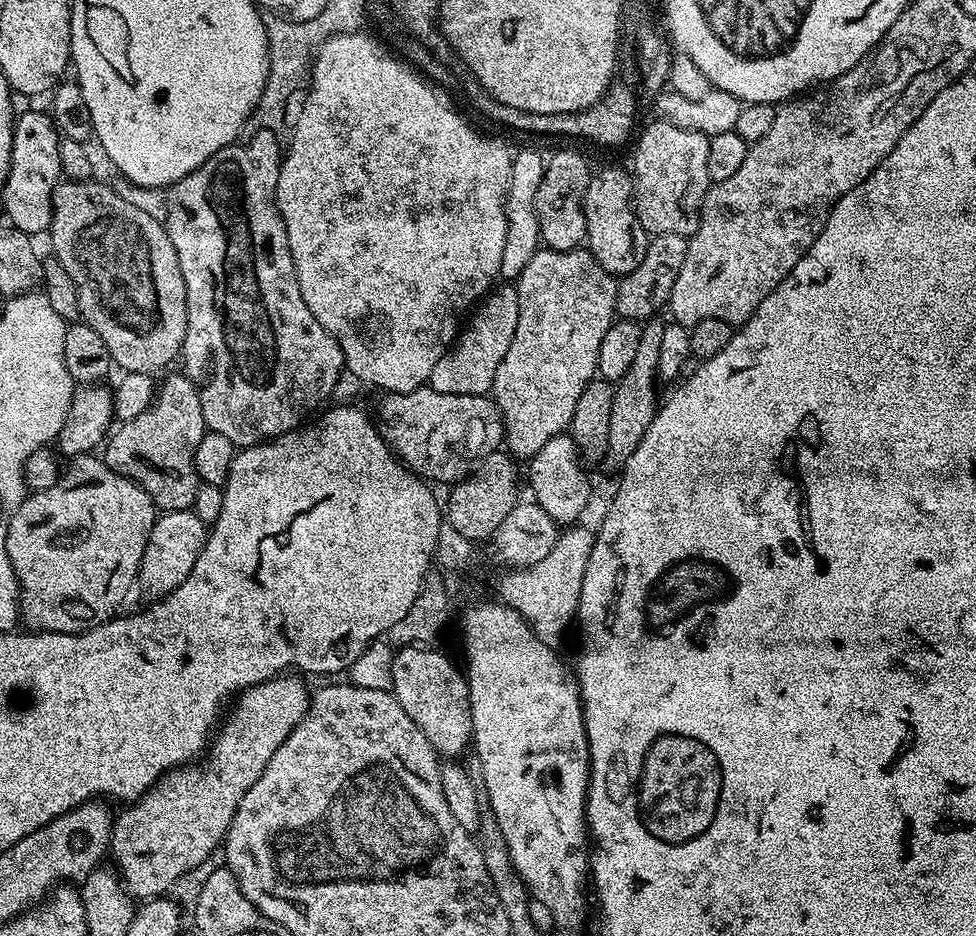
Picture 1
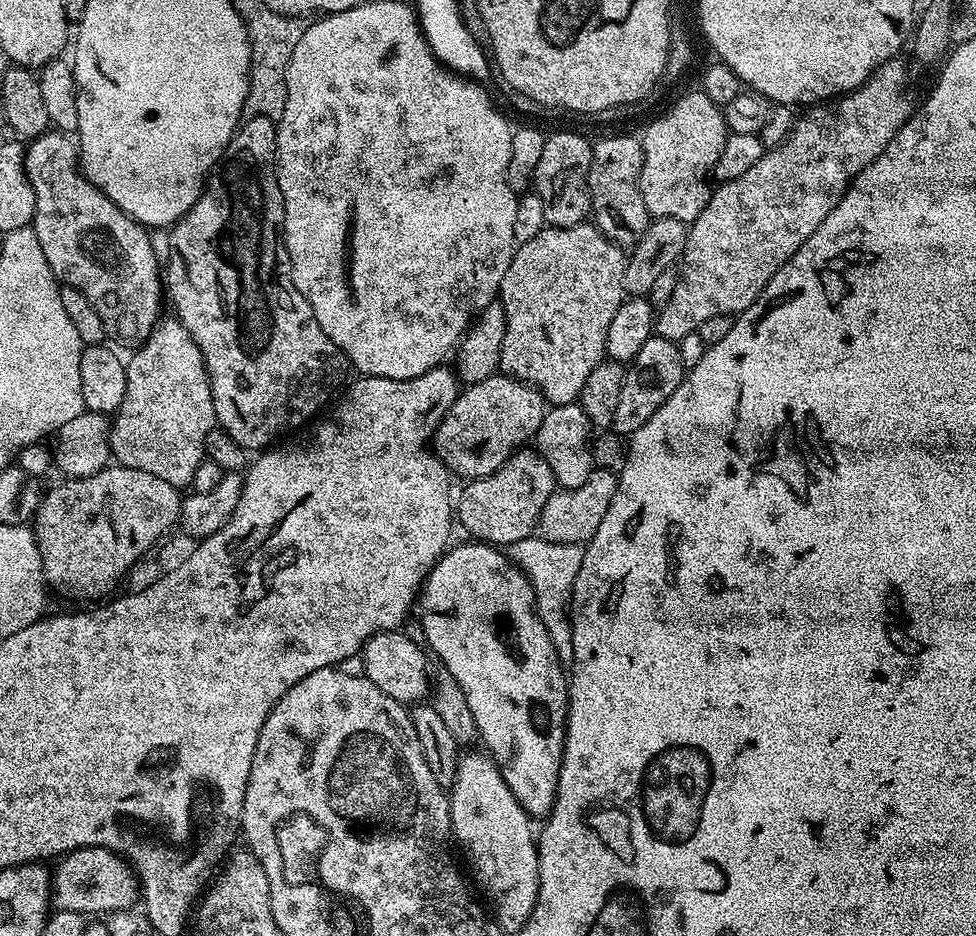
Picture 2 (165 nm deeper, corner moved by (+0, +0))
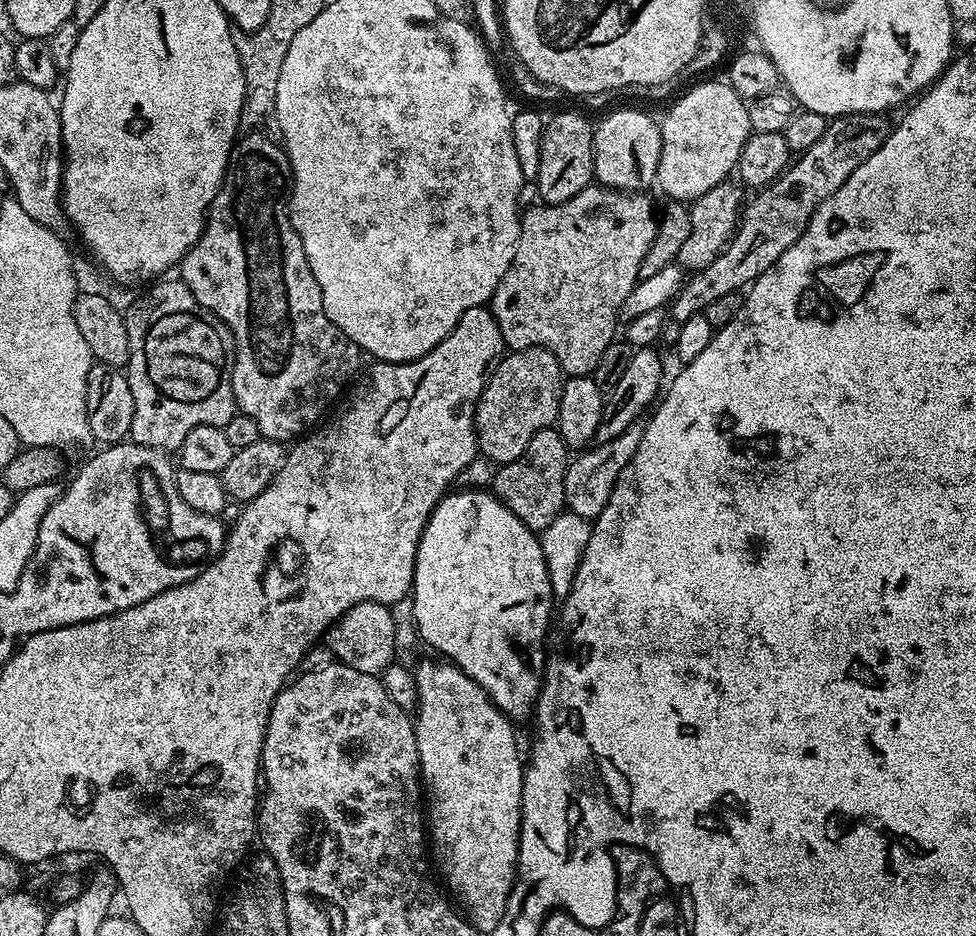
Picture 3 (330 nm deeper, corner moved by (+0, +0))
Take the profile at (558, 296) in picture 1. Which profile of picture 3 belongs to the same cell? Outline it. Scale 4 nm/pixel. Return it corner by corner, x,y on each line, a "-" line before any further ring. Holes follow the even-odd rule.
589,186
582,189
574,198
570,198
561,204
541,203
540,208
532,208
520,217
520,237
514,250
514,262
510,270
498,282
490,301
490,307
494,318
498,322
498,330
502,330
502,338
509,349
518,348
545,348
558,358
560,369
568,376
592,376
598,366
598,358
602,358
602,350
614,342
612,336
616,332
616,319
622,316
622,309
626,302
626,294
636,285
640,279
640,263
646,258
646,250
650,250
650,242
656,237
658,212
652,209
652,200
644,192
615,192
612,188
603,186

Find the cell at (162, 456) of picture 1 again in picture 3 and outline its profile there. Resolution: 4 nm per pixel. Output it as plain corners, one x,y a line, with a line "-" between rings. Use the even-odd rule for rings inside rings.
179,278
168,279
157,279
151,286
145,287
148,289
129,308
126,308
124,321
126,322
126,334
130,334
130,358
126,365
126,375
130,382
130,394
134,394
134,422
130,433
131,443
172,454
182,446
182,442
186,442
186,434
190,434
190,430
194,430
194,426
214,426
223,429
226,422
230,422
230,418
237,415
238,409
232,385
232,371
236,361
236,340
232,337
232,331
213,312
206,310
199,304
194,298
194,294
190,294
190,290
184,285
183,280

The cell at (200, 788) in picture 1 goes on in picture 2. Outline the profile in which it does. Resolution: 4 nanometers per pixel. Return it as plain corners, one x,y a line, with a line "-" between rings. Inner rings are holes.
76,846
63,857
56,872
50,876
50,900
59,911
116,912
137,903
142,892
142,884
133,865
121,853
108,846

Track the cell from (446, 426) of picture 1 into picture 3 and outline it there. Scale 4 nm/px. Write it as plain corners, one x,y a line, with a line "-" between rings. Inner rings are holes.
518,348
509,351
500,363
492,369
484,394
474,406
474,435
476,446
481,457
491,460
496,466
514,462
530,446
530,438
538,434
538,430
555,425
558,418
558,406
562,402
562,390
566,374
560,369
558,358
545,348

